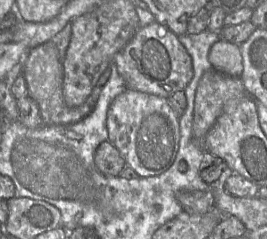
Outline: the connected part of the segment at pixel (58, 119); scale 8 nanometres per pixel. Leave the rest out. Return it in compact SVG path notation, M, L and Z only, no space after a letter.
M48 41L28 50L23 60L23 76L26 80L28 94L39 106L44 125L69 125L87 117L95 108L100 92L111 75L110 67L98 79L86 101L76 108L69 108L63 98L63 62L58 48Z

